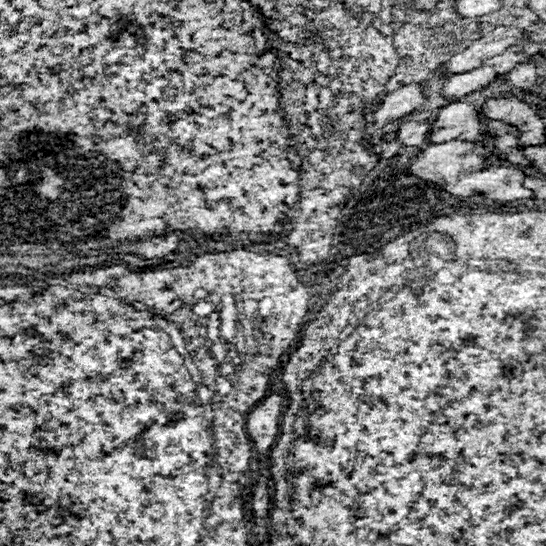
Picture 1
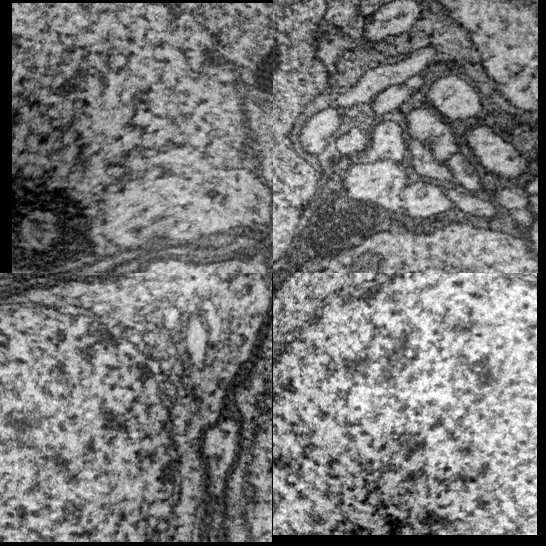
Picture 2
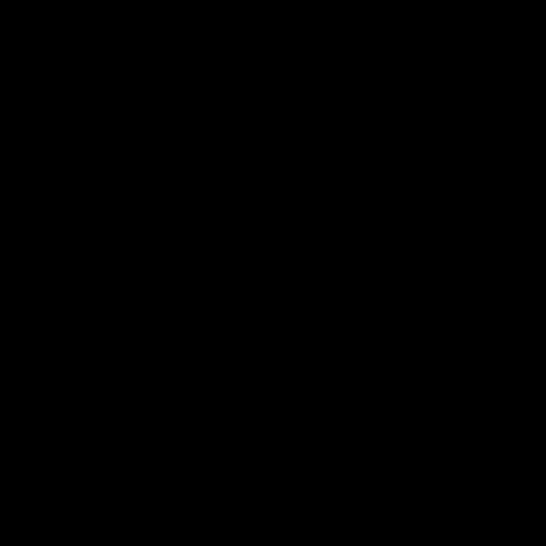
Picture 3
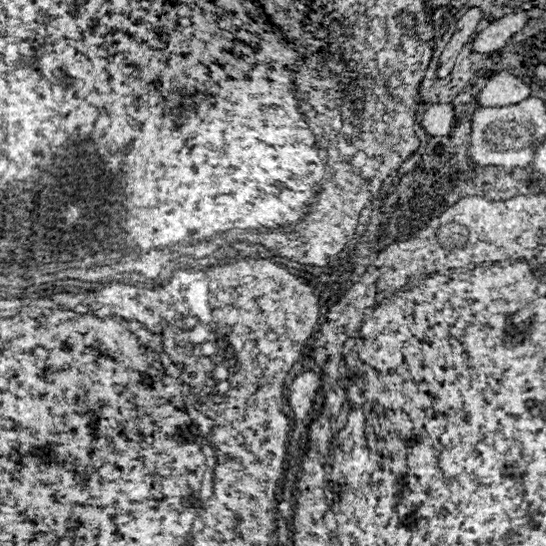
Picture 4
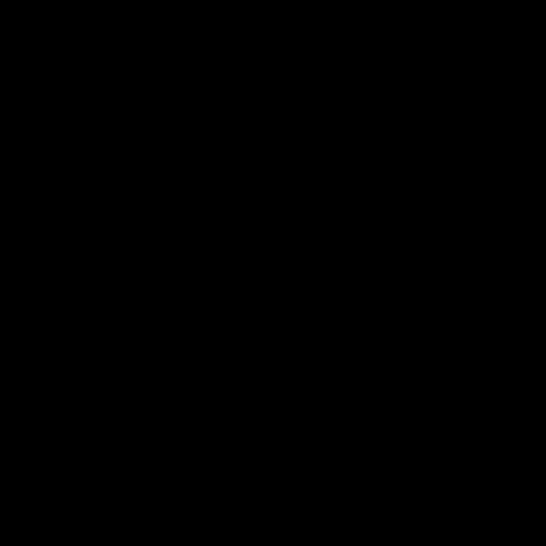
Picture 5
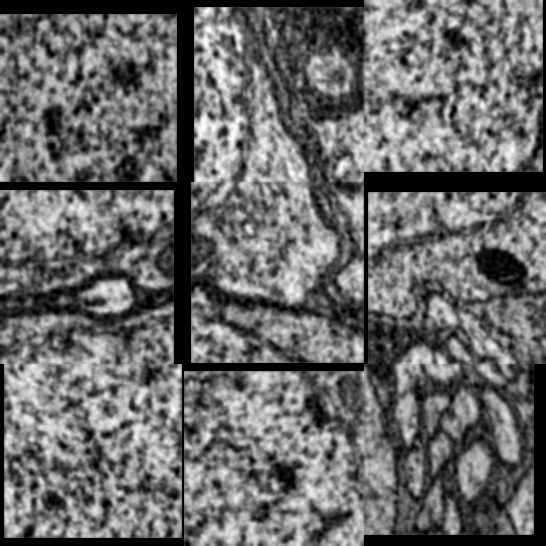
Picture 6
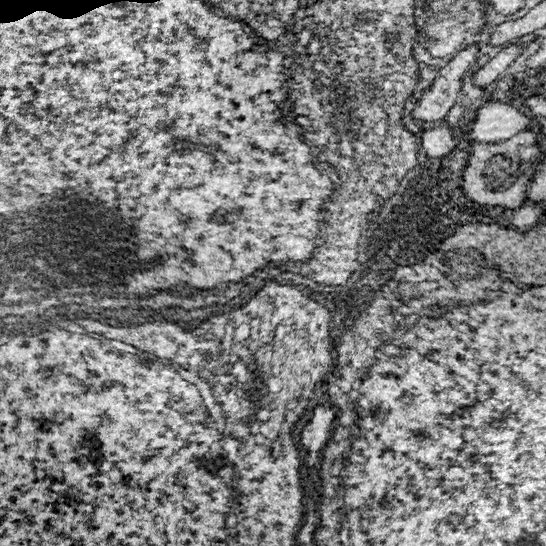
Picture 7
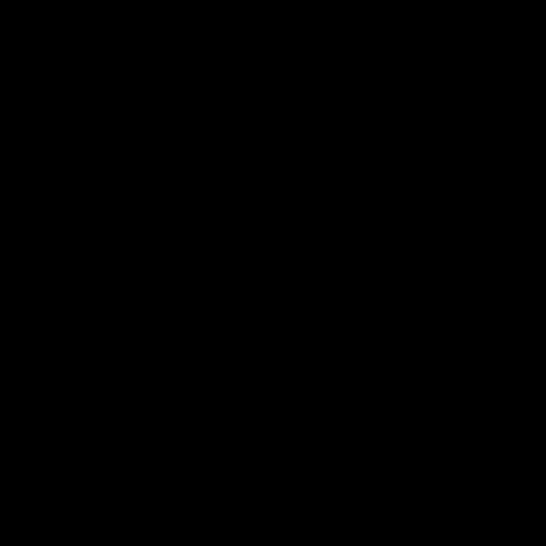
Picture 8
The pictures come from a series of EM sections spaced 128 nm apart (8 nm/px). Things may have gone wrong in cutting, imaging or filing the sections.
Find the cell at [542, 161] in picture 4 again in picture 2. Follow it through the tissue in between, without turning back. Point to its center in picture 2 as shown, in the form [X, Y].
[421, 200]

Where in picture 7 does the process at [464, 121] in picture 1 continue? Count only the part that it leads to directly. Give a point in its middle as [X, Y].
[494, 122]

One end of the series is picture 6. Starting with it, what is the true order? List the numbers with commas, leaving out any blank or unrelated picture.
6, 2, 1, 7, 4

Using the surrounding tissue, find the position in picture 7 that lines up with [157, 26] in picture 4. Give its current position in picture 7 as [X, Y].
[158, 84]

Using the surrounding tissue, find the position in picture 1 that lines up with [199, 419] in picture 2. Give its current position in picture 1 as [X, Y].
[237, 404]

